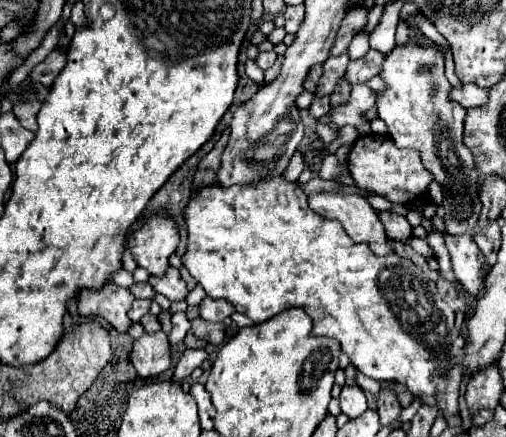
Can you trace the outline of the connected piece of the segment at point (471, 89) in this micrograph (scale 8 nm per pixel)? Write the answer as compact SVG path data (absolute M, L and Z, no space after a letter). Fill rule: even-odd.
M462 85L462 87L452 87L450 99L460 103L462 107L482 107L488 101L488 89L480 89L478 85Z

